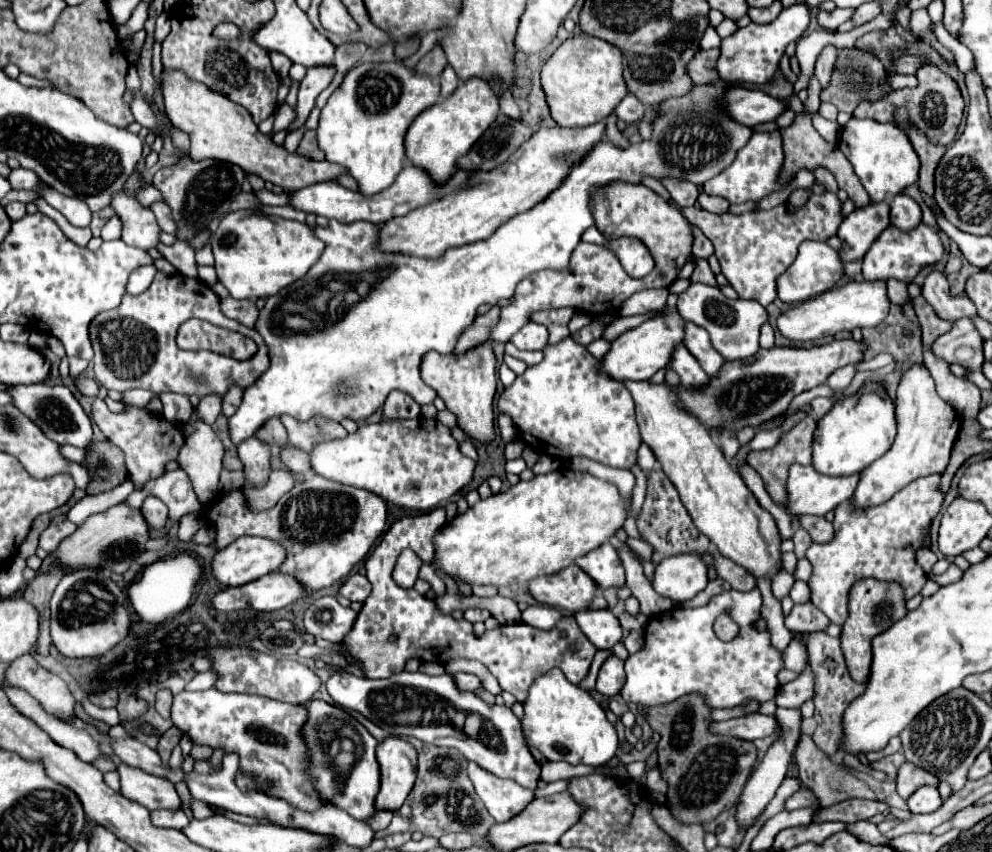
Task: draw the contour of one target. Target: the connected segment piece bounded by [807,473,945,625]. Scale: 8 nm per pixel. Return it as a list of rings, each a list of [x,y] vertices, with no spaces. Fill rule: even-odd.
[[[933,473],[919,477],[893,495],[887,503],[857,509],[849,501],[837,507],[833,527],[835,539],[827,545],[813,543],[807,549],[807,557],[813,565],[809,579],[811,603],[819,607],[833,623],[843,625],[847,619],[847,593],[857,579],[875,577],[883,581],[899,581],[905,589],[905,597],[911,599],[927,583],[925,571],[915,561],[915,551],[921,547],[921,537],[933,517],[939,513],[945,493],[939,489],[941,475]],[[841,583],[841,585],[839,585]]]

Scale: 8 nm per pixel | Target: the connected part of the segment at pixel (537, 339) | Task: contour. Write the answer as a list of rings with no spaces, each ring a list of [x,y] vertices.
[[[529,321],[523,329],[519,329],[513,337],[511,343],[517,349],[523,351],[537,351],[537,349],[545,349],[547,345],[547,329],[535,321]]]

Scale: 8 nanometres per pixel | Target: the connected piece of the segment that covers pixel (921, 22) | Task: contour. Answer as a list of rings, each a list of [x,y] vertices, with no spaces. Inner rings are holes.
[[[915,9],[915,11],[911,13],[911,19],[909,19],[909,29],[911,29],[911,33],[921,35],[921,37],[925,39],[925,43],[929,43],[935,51],[939,51],[949,63],[955,63],[953,55],[935,39],[933,33],[929,33],[929,25],[931,25],[931,19],[929,19],[929,15],[927,15],[927,9]]]

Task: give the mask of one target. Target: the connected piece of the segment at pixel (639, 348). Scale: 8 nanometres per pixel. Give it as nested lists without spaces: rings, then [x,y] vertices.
[[[669,311],[667,315],[653,317],[645,323],[641,323],[639,327],[621,333],[611,343],[611,349],[599,359],[599,371],[621,383],[627,379],[629,381],[651,379],[659,369],[665,369],[669,365],[675,343],[683,341],[683,325],[685,325],[685,321],[681,319],[681,315],[677,311]]]

